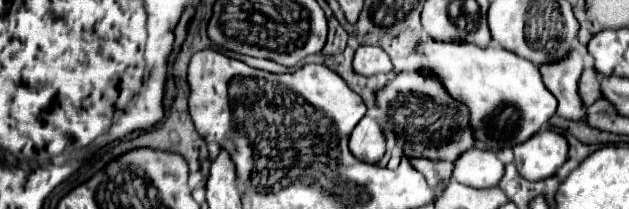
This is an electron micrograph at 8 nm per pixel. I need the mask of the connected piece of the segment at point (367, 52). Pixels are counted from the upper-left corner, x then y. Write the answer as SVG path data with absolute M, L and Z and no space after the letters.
M358 47L354 55L354 71L364 77L392 71L390 57L380 47Z

